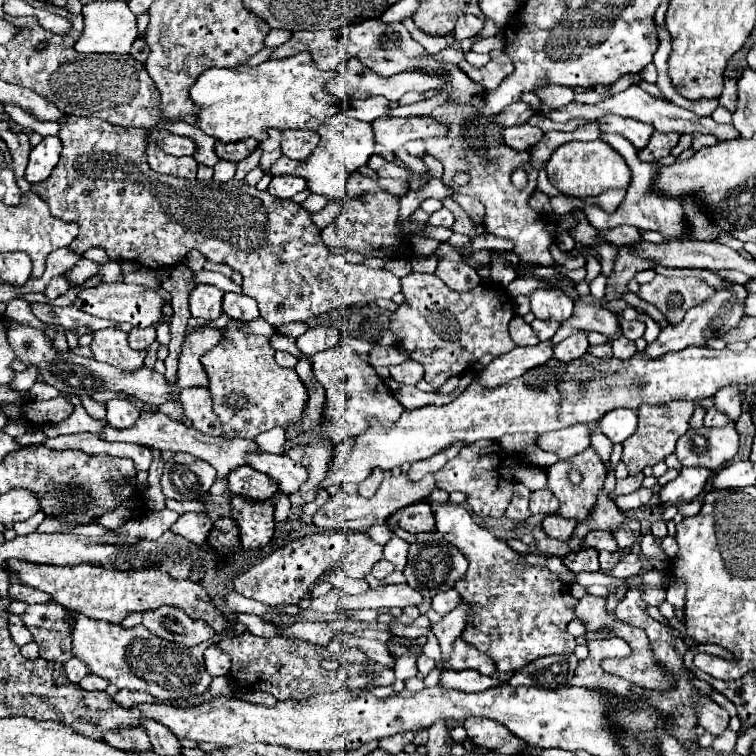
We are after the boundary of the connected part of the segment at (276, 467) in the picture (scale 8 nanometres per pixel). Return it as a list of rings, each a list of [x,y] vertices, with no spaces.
[[[254,454],[248,458],[250,466],[274,478],[282,492],[296,494],[300,486],[308,480],[308,470],[302,464],[296,464],[290,456],[276,456],[276,454]]]

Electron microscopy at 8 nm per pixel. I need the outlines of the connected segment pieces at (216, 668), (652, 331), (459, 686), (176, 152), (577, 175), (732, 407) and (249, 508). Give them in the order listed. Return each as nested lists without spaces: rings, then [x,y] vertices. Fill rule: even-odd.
[[[210,646],[204,652],[204,660],[206,660],[206,670],[210,676],[226,676],[230,672],[230,658],[228,654],[224,654],[218,646]]]
[[[639,313],[637,319],[643,321],[646,325],[643,338],[648,344],[654,342],[660,333],[660,326],[658,326],[658,324],[656,324],[654,320],[646,314]]]
[[[444,670],[442,676],[440,676],[440,686],[450,688],[450,690],[458,690],[458,692],[482,692],[486,688],[494,688],[494,686],[500,686],[500,684],[502,684],[500,678],[482,676],[474,670],[468,670],[468,672]]]
[[[166,136],[160,144],[164,152],[170,152],[172,156],[192,156],[196,152],[196,144],[188,136]]]
[[[602,140],[592,142],[566,142],[560,148],[556,148],[546,164],[548,180],[566,196],[572,198],[588,198],[588,196],[600,196],[606,190],[620,188],[626,190],[630,184],[630,168],[626,162],[614,152],[608,144],[602,144]]]
[[[726,386],[716,392],[714,396],[716,408],[722,408],[730,416],[730,422],[736,422],[740,412],[742,412],[742,398],[740,398],[740,388],[738,386]]]
[[[238,494],[230,498],[230,512],[240,528],[240,544],[244,550],[256,550],[270,542],[274,532],[274,502],[250,500]]]

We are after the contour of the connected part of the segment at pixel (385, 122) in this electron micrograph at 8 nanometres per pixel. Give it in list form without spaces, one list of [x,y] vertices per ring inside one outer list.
[[[378,118],[372,122],[378,144],[388,150],[398,150],[408,140],[418,140],[426,136],[438,136],[442,132],[440,124],[426,118]]]

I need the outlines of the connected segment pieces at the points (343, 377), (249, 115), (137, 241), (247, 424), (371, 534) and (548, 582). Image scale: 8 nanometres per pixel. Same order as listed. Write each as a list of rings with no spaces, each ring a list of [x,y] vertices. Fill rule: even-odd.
[[[334,346],[326,352],[314,354],[312,370],[318,382],[326,388],[324,436],[330,436],[334,442],[342,442],[348,436],[366,432],[372,418],[376,418],[384,428],[392,428],[404,412],[404,406],[394,398],[388,384],[376,374],[376,370],[348,348]]]
[[[310,52],[266,60],[258,66],[210,68],[190,88],[192,100],[202,106],[198,128],[222,142],[244,138],[264,142],[268,128],[302,128],[316,132],[326,118],[338,114],[338,100],[324,90],[326,82],[336,74],[336,70],[320,70]]]
[[[68,116],[66,120],[60,122],[60,134],[58,138],[62,140],[62,154],[60,154],[60,162],[56,164],[56,168],[52,170],[50,182],[54,186],[32,186],[38,196],[42,196],[48,206],[50,212],[66,222],[78,222],[80,226],[80,234],[76,236],[76,240],[70,244],[70,248],[74,248],[76,252],[84,254],[88,248],[92,246],[102,246],[106,250],[106,254],[114,260],[134,260],[142,266],[148,268],[162,268],[162,266],[172,266],[176,262],[180,262],[190,250],[200,250],[200,254],[204,254],[210,262],[220,262],[220,264],[228,264],[232,266],[236,272],[242,274],[244,282],[242,282],[242,292],[250,298],[254,298],[258,302],[260,308],[260,316],[276,326],[282,324],[290,324],[290,322],[308,322],[324,312],[330,312],[334,308],[342,308],[342,306],[354,306],[354,304],[372,304],[376,298],[392,298],[396,292],[400,292],[400,278],[396,278],[392,272],[388,270],[374,270],[368,266],[354,266],[350,264],[346,258],[342,256],[332,256],[328,246],[322,240],[322,228],[318,228],[312,222],[312,212],[304,210],[300,204],[292,202],[292,200],[278,200],[276,196],[270,196],[268,192],[260,192],[256,186],[248,186],[244,180],[230,180],[230,182],[214,182],[214,180],[182,180],[178,176],[166,176],[160,172],[154,172],[150,168],[150,164],[146,162],[146,134],[148,130],[144,128],[122,128],[122,126],[114,126],[106,120],[100,118],[72,118]]]
[[[232,320],[226,326],[226,336],[224,340],[220,340],[210,352],[206,352],[200,360],[202,366],[208,374],[208,390],[212,394],[214,400],[214,412],[218,414],[220,422],[222,422],[222,432],[226,438],[256,438],[258,434],[272,430],[276,426],[280,428],[288,428],[290,424],[300,426],[302,424],[302,416],[304,416],[304,408],[308,404],[308,390],[302,384],[300,376],[290,370],[290,368],[282,368],[276,364],[274,360],[274,348],[270,344],[268,336],[256,336],[256,334],[246,334],[244,328],[246,322],[242,320]]]
[[[372,526],[368,530],[332,530],[332,532],[318,532],[310,536],[302,536],[298,540],[288,542],[286,546],[278,548],[244,574],[232,580],[232,588],[246,596],[254,598],[268,606],[292,606],[298,604],[310,590],[318,584],[318,580],[330,570],[342,570],[352,578],[364,578],[370,574],[372,566],[382,558],[382,550],[386,542],[394,536],[390,526]]]
[[[438,504],[434,506],[434,518],[436,530],[470,562],[464,580],[456,584],[462,600],[474,604],[472,616],[462,632],[466,642],[492,658],[500,672],[516,672],[550,654],[574,652],[576,642],[566,636],[564,630],[574,618],[578,600],[556,574],[548,568],[522,568],[518,564],[518,552],[504,540],[496,538],[488,528],[478,526],[474,516],[462,504]]]

